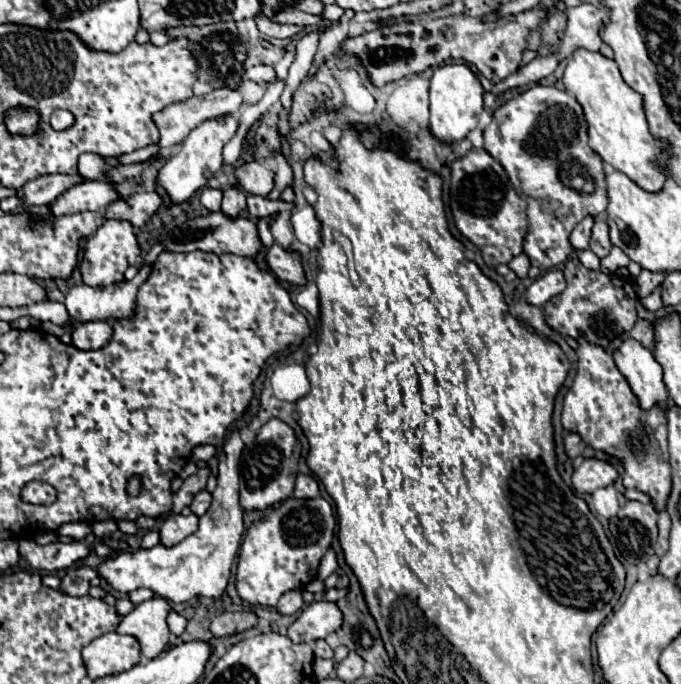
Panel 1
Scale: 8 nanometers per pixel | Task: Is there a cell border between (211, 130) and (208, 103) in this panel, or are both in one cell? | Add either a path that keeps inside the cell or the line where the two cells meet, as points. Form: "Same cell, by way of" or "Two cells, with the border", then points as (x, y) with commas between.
Two cells, with the border (185, 139), (189, 132), (193, 131), (193, 128), (207, 120), (221, 121), (225, 117), (238, 118)

